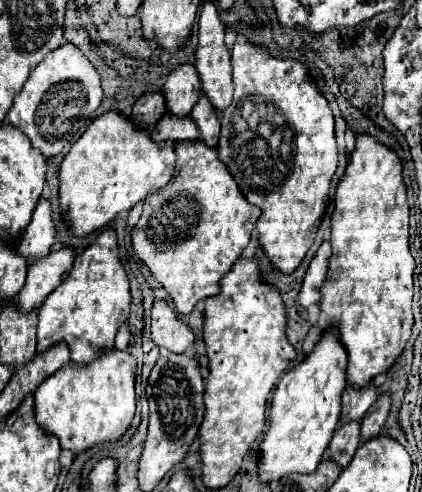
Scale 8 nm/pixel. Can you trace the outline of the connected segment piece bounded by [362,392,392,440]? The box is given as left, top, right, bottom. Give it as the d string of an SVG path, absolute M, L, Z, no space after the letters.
M382 392L376 400L376 404L370 408L370 412L366 412L366 416L362 418L362 440L370 440L374 436L378 436L378 432L382 430L388 412L390 412L390 394Z

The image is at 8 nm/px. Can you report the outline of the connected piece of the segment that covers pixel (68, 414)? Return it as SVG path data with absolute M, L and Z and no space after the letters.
M110 348L90 364L68 362L36 388L36 420L42 428L58 436L62 448L70 448L74 454L92 444L118 440L134 418L134 382L136 360L126 350Z

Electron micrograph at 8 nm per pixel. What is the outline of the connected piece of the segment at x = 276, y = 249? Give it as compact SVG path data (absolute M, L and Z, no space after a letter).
M242 32L236 34L232 48L234 66L234 98L222 112L220 132L220 160L228 166L246 200L262 210L256 222L260 244L266 256L280 272L292 272L300 266L308 248L314 242L320 220L326 212L330 180L336 172L336 140L334 140L334 114L328 100L320 94L316 80L310 76L302 62L272 56L268 50L248 42Z

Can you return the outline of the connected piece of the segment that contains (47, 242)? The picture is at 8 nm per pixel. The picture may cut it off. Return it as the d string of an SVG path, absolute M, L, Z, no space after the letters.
M40 198L38 206L32 212L32 220L22 232L18 240L18 252L28 258L28 262L46 256L50 248L54 246L54 222L52 222L52 208L50 208L50 198Z

